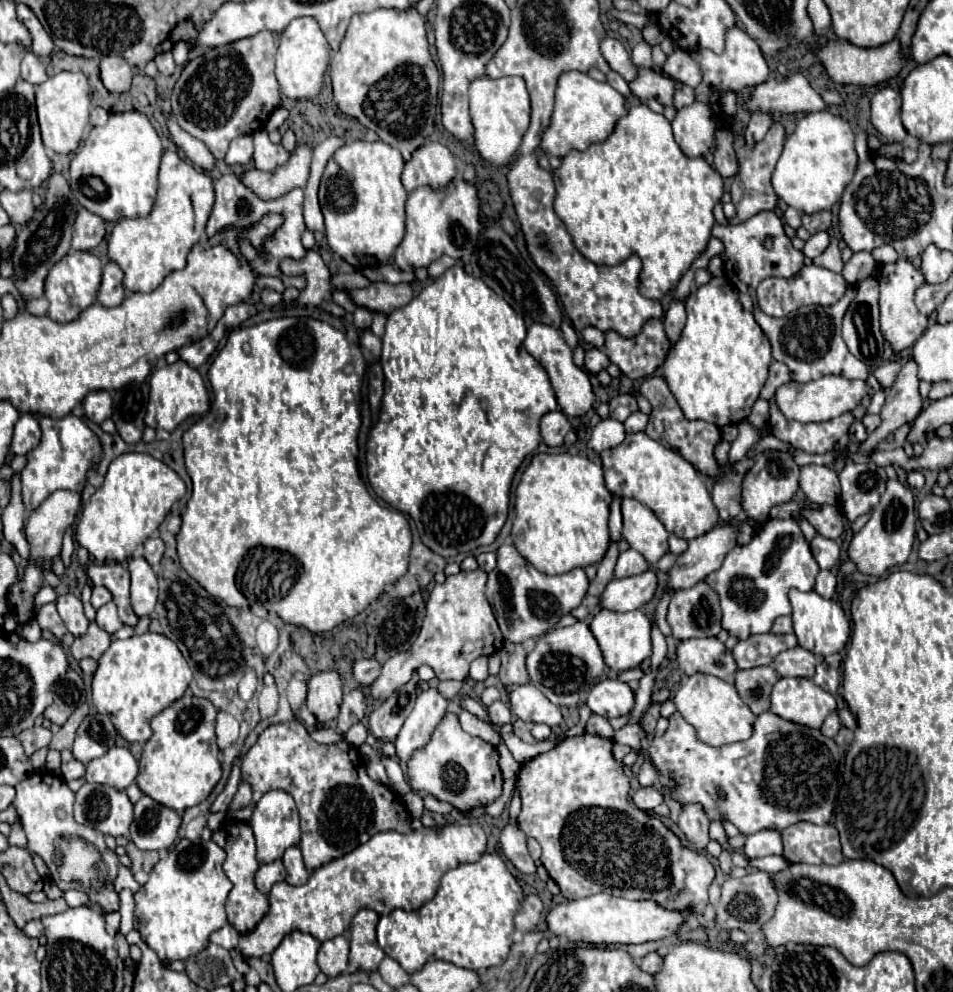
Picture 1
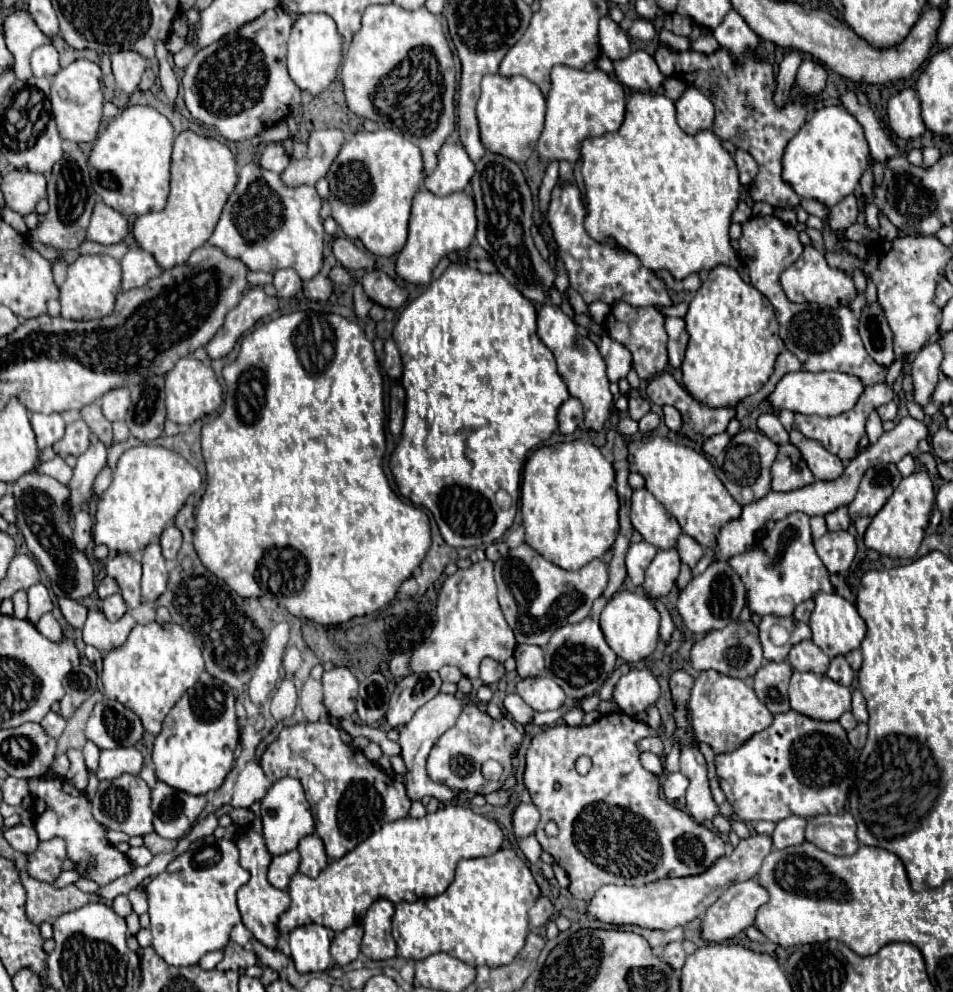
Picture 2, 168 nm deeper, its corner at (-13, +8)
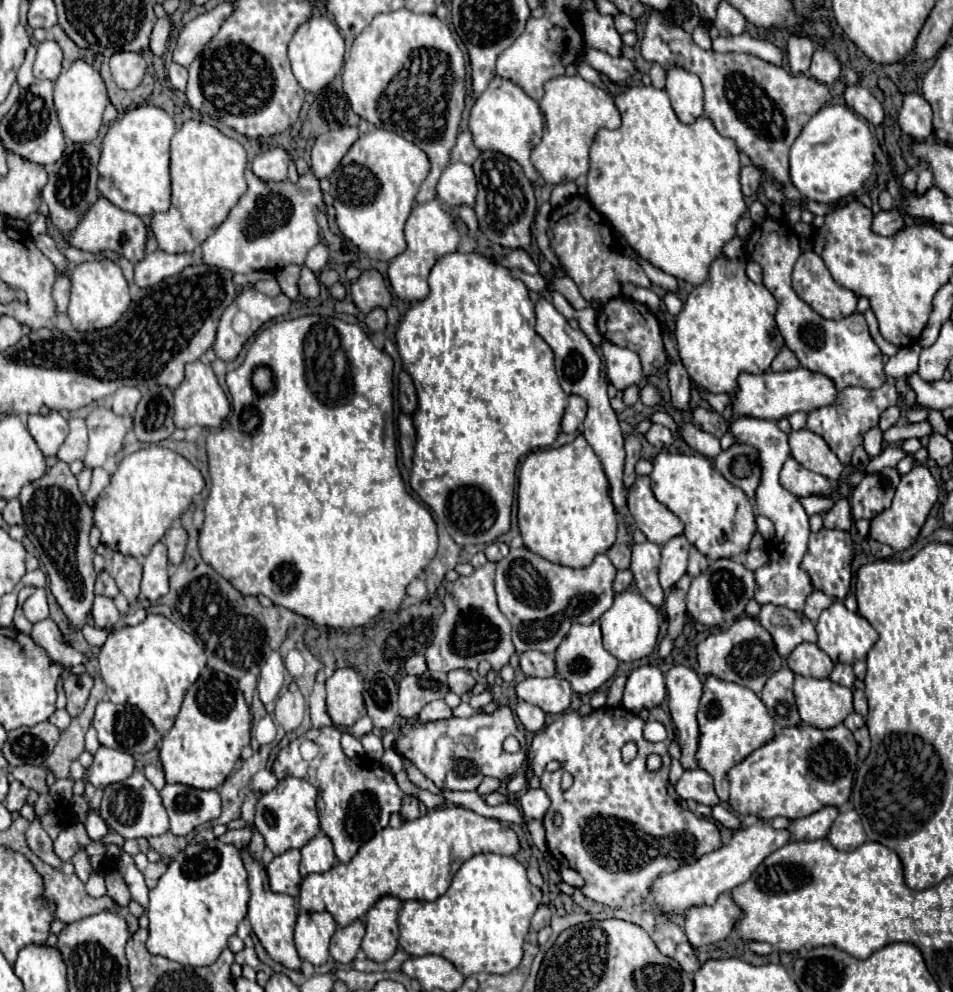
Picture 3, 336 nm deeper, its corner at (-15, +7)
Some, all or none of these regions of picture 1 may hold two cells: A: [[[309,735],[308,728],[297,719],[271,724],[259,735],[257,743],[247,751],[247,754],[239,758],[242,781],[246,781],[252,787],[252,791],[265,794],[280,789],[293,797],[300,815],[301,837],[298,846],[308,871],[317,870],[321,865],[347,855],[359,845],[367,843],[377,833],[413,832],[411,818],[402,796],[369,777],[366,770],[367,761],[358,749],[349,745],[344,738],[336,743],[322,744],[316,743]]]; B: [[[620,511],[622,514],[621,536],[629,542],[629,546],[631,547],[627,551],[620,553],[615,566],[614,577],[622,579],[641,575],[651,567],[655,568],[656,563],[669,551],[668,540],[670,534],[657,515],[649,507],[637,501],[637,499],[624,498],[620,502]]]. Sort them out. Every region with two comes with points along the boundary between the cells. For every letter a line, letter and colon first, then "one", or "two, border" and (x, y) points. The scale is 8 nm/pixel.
A: one
B: two, border (631, 548), (634, 548), (651, 566)

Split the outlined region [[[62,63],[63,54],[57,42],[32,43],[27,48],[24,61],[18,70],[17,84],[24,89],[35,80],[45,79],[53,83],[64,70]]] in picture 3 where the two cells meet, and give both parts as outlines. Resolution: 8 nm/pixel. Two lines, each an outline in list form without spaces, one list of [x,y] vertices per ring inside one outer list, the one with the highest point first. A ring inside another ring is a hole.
[[[55,41],[36,43],[37,54],[33,63],[33,74],[36,80],[50,80],[52,83],[58,79],[64,70],[62,50]]]
[[[32,43],[25,52],[24,61],[20,65],[17,73],[17,84],[21,89],[28,88],[36,80],[33,74],[33,63],[37,54],[37,45]]]

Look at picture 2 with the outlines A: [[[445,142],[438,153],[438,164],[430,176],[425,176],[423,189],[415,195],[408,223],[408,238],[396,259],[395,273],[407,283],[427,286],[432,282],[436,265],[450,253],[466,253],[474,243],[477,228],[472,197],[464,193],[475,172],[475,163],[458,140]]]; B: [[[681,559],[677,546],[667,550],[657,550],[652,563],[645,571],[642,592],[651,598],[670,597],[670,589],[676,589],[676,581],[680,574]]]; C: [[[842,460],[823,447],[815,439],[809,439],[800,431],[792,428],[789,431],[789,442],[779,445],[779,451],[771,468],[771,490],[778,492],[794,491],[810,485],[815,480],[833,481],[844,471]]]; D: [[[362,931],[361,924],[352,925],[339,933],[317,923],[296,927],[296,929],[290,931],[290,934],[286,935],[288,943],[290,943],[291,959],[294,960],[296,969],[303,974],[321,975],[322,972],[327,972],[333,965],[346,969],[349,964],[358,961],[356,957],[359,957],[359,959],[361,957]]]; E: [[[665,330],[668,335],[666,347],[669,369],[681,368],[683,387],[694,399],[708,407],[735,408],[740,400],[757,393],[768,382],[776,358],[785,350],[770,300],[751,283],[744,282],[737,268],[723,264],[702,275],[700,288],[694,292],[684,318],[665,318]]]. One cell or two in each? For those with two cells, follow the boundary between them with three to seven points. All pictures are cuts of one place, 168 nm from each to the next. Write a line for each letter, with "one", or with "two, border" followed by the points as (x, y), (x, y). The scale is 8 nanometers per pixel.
A: two, border (423, 189), (430, 190), (438, 195), (463, 192)
B: one
C: two, border (788, 442), (791, 442), (799, 450), (815, 479)
D: two, border (335, 933), (329, 947), (334, 964)
E: two, border (683, 318), (684, 329), (687, 334), (687, 344), (681, 367)

